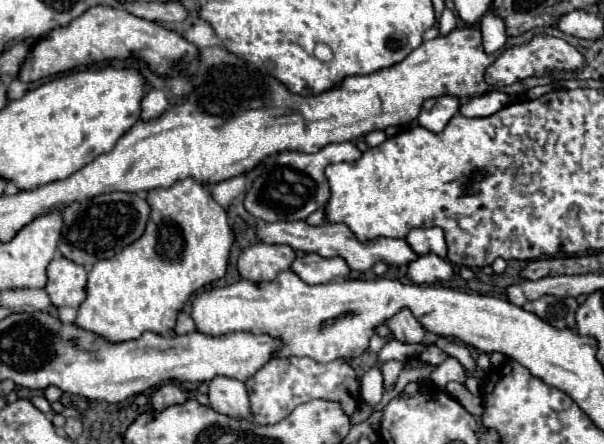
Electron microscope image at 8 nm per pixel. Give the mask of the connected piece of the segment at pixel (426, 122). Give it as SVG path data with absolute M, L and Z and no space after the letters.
M454 95L430 97L422 105L418 123L432 133L440 133L446 127L446 123L454 117L454 113L458 113L458 109L460 109L460 101Z

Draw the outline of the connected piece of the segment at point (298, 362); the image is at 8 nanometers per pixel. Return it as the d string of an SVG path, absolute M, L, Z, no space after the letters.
M288 357L286 361L270 359L260 367L248 381L246 389L250 395L250 407L258 425L272 425L288 417L294 407L312 399L326 399L338 403L346 415L352 415L360 407L360 383L354 369L346 361L316 363L310 357Z

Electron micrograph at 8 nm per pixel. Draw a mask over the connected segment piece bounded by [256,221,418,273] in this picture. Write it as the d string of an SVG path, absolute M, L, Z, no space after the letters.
M278 221L278 223L266 223L266 225L256 227L256 235L264 243L284 243L284 245L290 245L294 251L314 253L324 259L340 255L346 259L350 269L362 271L362 273L370 271L374 267L374 263L378 263L378 261L392 265L392 267L406 267L408 263L418 259L418 255L410 249L410 245L404 239L384 239L382 237L382 239L362 243L354 237L354 233L344 223L322 223L318 227L312 227L306 221Z

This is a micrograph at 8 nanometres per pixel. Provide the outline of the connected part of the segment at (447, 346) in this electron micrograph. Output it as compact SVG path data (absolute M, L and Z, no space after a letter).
M438 339L438 343L436 343L440 349L444 349L448 355L452 355L452 357L456 357L462 365L464 365L464 369L474 369L476 367L476 361L472 359L472 355L470 355L470 351L468 351L468 347L466 345L454 345L452 341L448 341L448 339Z

